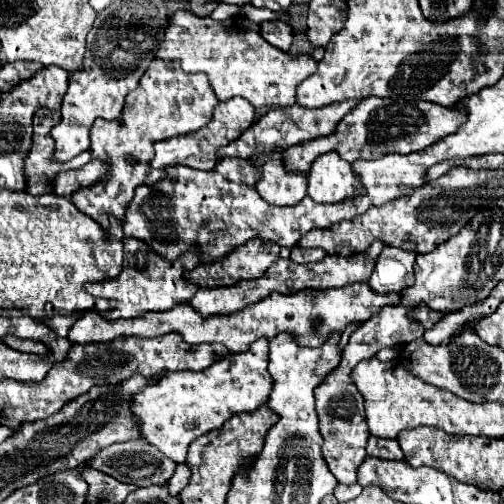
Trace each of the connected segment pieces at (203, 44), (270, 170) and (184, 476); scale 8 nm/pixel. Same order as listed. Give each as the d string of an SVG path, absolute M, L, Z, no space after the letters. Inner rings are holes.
M177 11L169 21L157 57L165 61L181 61L185 73L207 73L219 101L239 95L253 107L293 105L297 85L317 71L313 57L293 57L291 53L275 49L261 37L257 23L241 15L227 21L215 21L211 17L201 19L193 13Z
M279 151L265 153L261 155L261 159L251 161L261 161L261 179L257 183L257 193L261 193L261 197L271 205L297 205L297 201L301 201L307 195L307 175L287 173Z
M179 465L169 481L169 493L181 493L181 489L185 489L187 483L189 483L189 465L187 467Z

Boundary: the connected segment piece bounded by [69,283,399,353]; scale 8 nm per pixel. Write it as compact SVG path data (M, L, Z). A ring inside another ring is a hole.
M353 283L353 285L343 285L343 287L333 287L333 289L323 289L323 291L297 291L289 295L281 293L271 293L257 305L247 305L245 309L233 313L233 315L213 315L203 319L195 309L189 305L175 305L169 311L163 313L145 313L135 319L117 319L109 321L103 319L95 311L85 311L83 317L75 321L75 325L69 331L69 341L71 343L109 343L113 337L159 337L167 333L181 333L183 339L191 345L199 343L223 343L231 353L241 353L247 351L249 345L257 339L273 339L279 333L293 333L299 341L299 345L309 345L309 347L319 347L325 343L329 337L329 331L343 331L349 323L363 323L371 315L379 313L385 305L395 305L399 303L399 293L387 293L387 295L377 295L371 291L367 283ZM321 317L321 323L313 329L313 319Z

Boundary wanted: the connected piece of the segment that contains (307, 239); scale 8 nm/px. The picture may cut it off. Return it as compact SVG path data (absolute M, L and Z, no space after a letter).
M315 229L299 239L299 247L325 249L329 255L335 253L337 245L339 243L329 235L329 229Z

